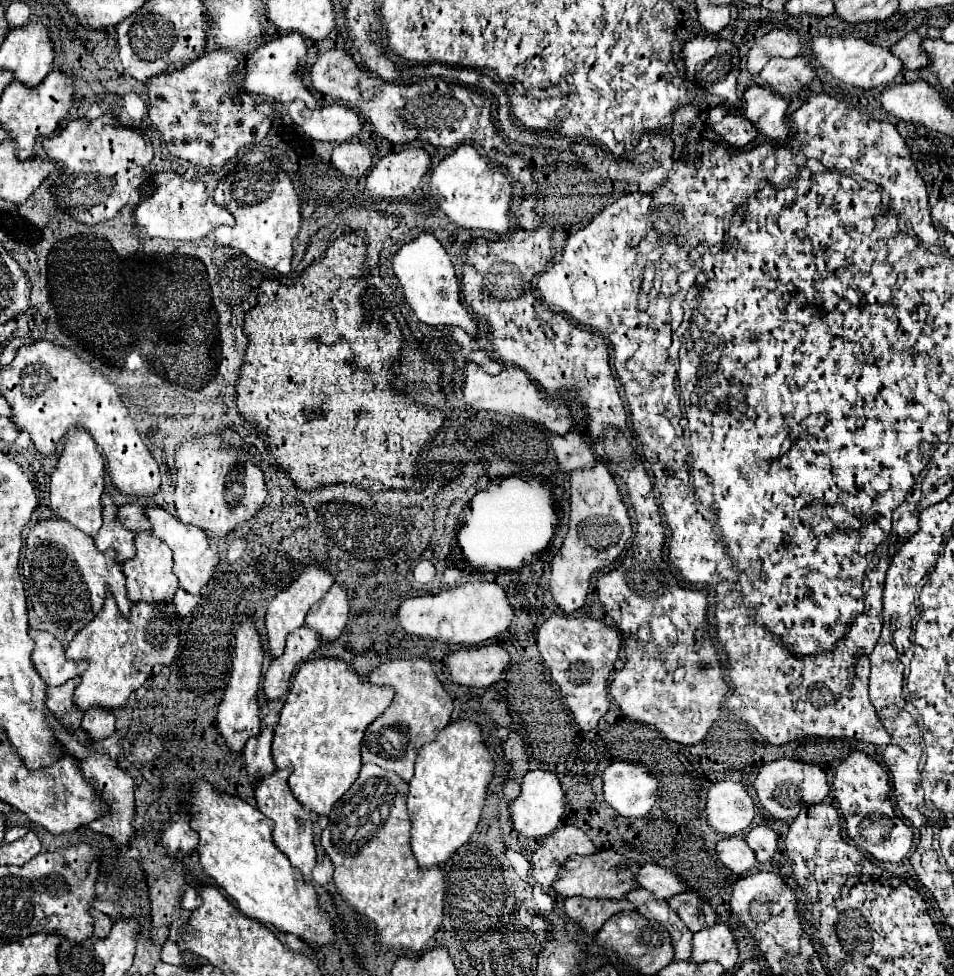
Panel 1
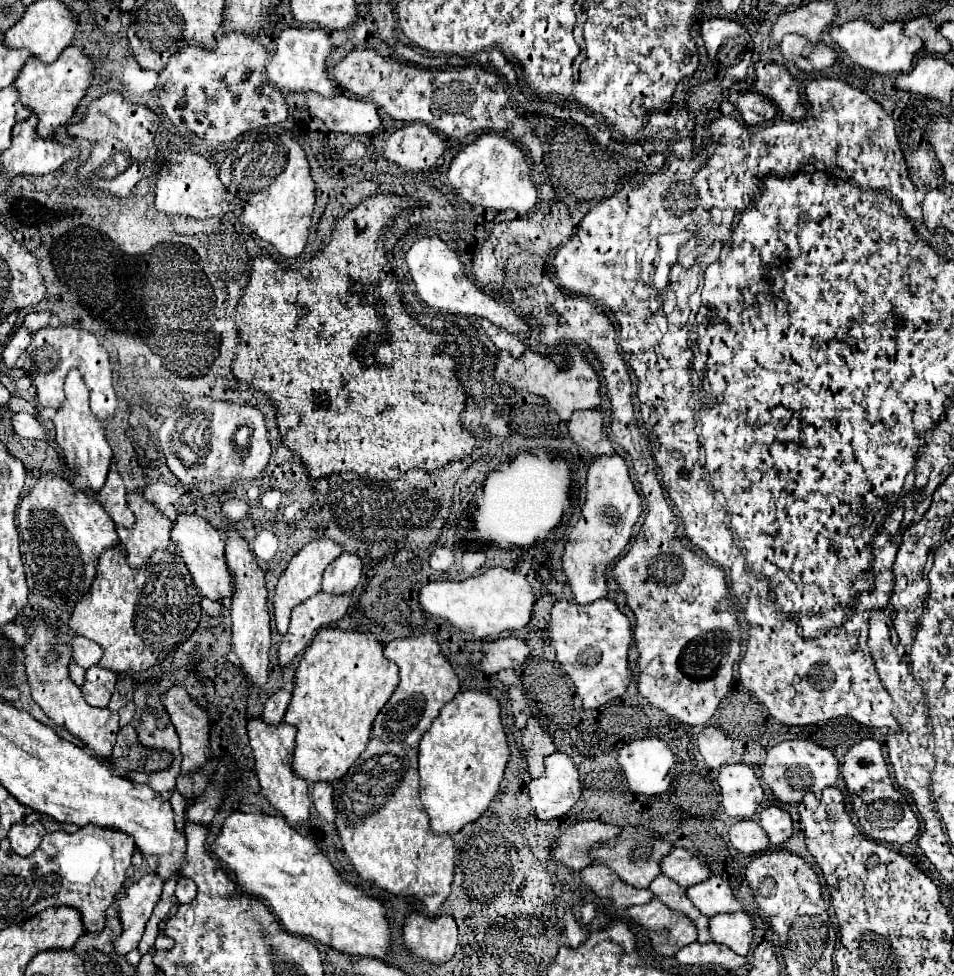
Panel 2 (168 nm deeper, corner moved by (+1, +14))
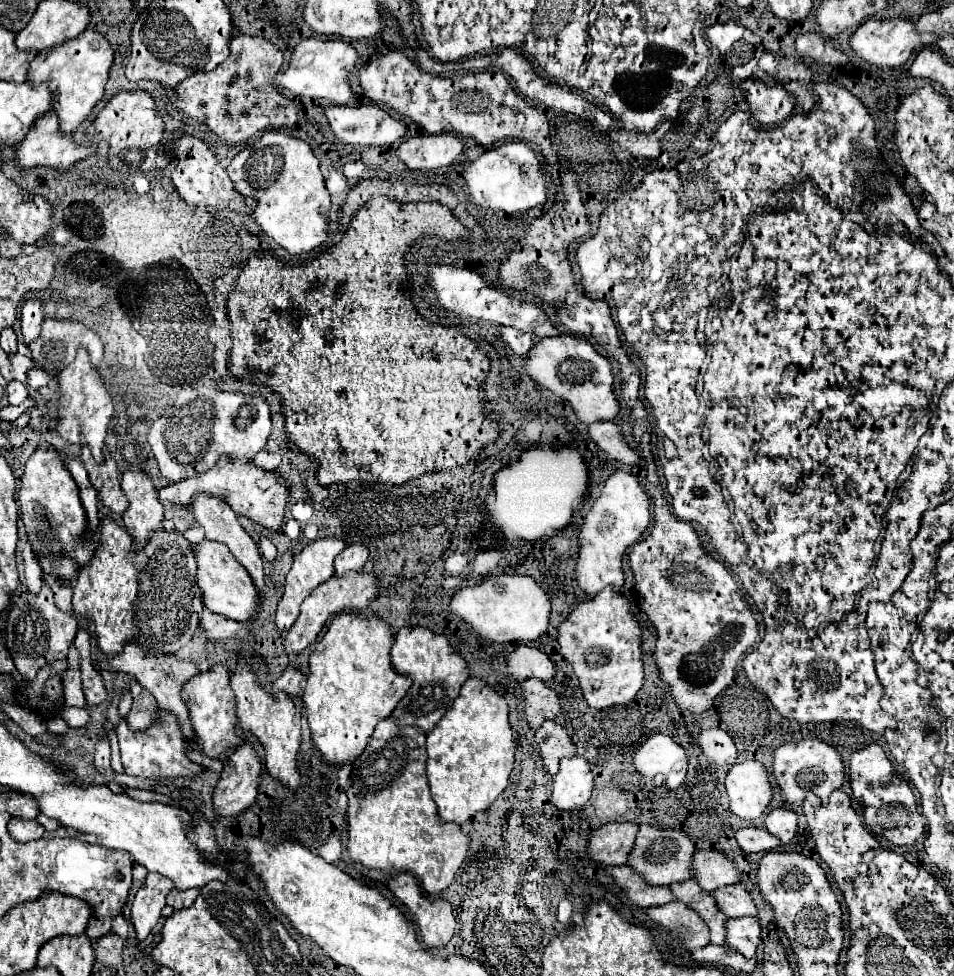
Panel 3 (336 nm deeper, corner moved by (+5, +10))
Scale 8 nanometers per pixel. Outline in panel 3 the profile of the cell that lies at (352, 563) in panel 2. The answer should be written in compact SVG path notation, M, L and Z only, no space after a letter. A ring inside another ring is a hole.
M350 544L344 548L344 552L340 552L336 556L336 574L346 574L350 570L362 570L364 562L368 558L368 550L366 550L366 544Z

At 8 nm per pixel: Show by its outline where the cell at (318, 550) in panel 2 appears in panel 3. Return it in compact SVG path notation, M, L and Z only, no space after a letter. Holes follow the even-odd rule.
M322 538L322 540L316 540L316 542L308 544L308 546L296 556L296 560L294 560L294 564L292 564L292 568L290 568L290 572L288 572L288 576L286 576L284 596L282 596L282 600L280 600L280 604L278 604L278 612L276 612L276 626L278 626L280 630L288 630L288 628L296 622L296 618L298 618L298 614L300 614L300 604L302 604L302 600L304 600L318 584L326 582L326 580L334 574L334 558L336 558L336 554L340 554L340 552L344 550L344 546L346 546L344 540L340 540L340 538Z

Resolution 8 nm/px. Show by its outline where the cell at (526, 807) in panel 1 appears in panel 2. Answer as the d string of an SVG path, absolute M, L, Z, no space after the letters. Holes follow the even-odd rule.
M554 752L544 760L544 774L528 784L528 798L538 820L562 818L580 798L582 784L574 762Z

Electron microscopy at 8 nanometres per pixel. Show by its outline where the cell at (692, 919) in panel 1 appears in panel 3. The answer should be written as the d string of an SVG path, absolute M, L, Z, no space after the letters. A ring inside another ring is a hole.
M732 884L732 886L724 886L712 892L712 896L718 902L718 908L730 916L730 918L738 918L738 916L756 916L758 908L752 902L748 890L744 888L744 884Z

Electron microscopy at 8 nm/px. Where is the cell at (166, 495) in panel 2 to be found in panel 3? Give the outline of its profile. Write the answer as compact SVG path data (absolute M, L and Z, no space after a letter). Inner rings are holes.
M222 456L222 460L218 460L216 466L212 466L210 470L162 488L158 492L158 498L162 502L168 500L168 502L176 502L176 504L190 504L194 494L198 494L198 492L220 496L224 502L228 502L232 506L232 510L238 516L250 518L254 524L262 526L270 534L276 534L280 530L280 526L284 522L286 506L290 502L290 486L284 482L282 476L276 476L276 472L256 466L252 460L250 462L226 460L226 456Z

